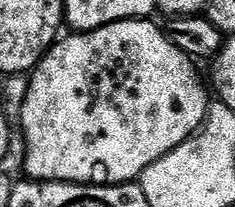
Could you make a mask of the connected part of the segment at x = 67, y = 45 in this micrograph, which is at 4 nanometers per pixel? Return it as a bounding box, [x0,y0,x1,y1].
[18,19,210,185]

